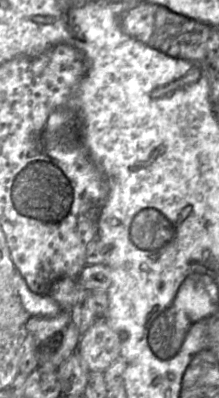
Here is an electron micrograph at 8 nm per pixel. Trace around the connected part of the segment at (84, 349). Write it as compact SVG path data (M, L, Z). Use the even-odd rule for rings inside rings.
M97 319L80 337L77 353L87 369L103 373L120 355L120 338L104 319Z

